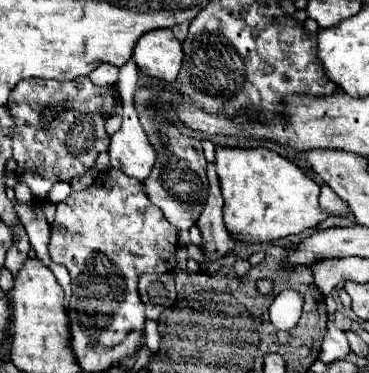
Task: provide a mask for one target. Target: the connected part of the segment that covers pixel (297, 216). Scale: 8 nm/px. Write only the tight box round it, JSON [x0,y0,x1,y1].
[216,146,328,242]

